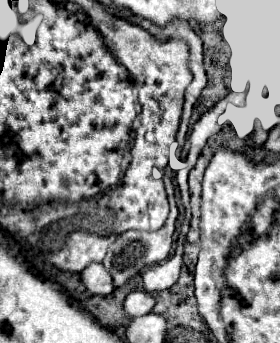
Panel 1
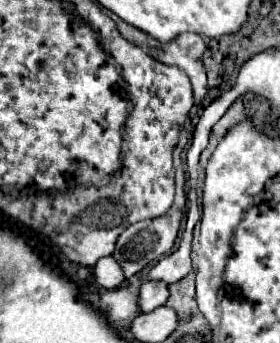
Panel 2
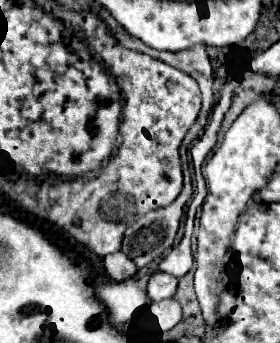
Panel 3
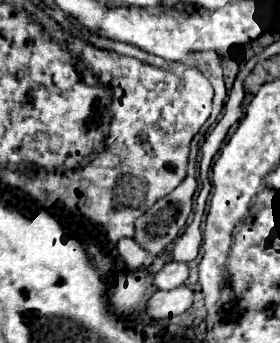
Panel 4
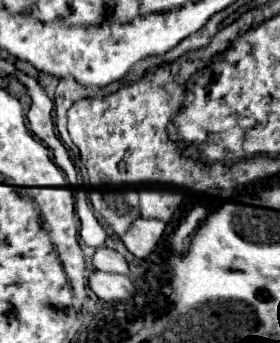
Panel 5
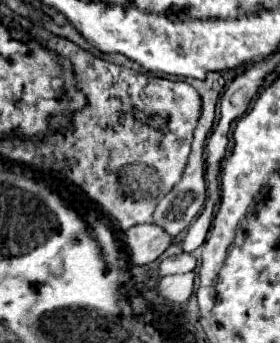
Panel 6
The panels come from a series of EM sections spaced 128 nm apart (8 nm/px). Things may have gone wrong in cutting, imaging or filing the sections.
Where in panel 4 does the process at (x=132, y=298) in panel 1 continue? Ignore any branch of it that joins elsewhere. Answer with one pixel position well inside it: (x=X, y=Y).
(x=175, y=274)

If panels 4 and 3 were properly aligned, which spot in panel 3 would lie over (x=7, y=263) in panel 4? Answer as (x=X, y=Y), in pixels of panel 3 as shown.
(x=3, y=268)

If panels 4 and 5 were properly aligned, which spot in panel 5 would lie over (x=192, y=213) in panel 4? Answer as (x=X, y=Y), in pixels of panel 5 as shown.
(x=94, y=204)

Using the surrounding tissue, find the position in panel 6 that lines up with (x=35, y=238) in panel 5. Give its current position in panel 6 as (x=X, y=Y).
(x=245, y=244)

